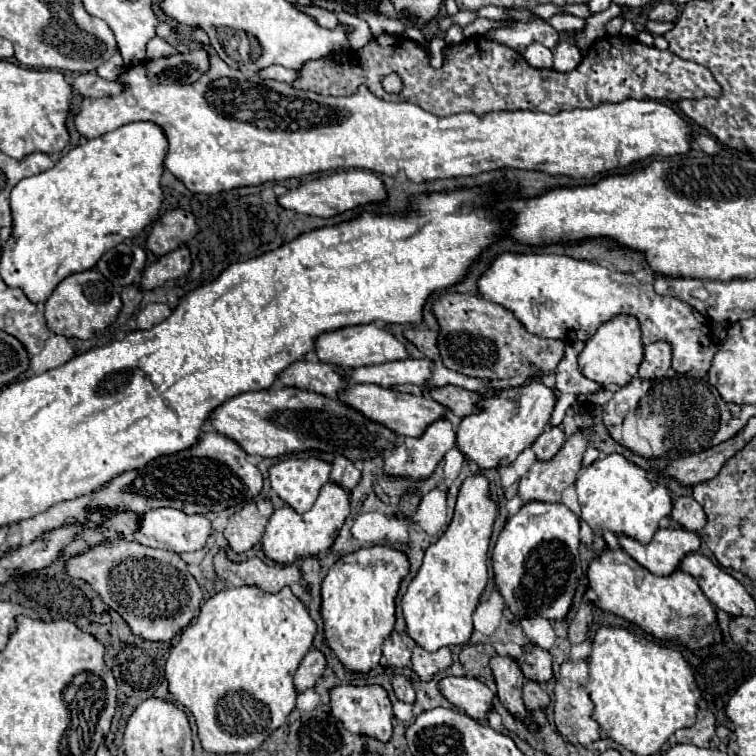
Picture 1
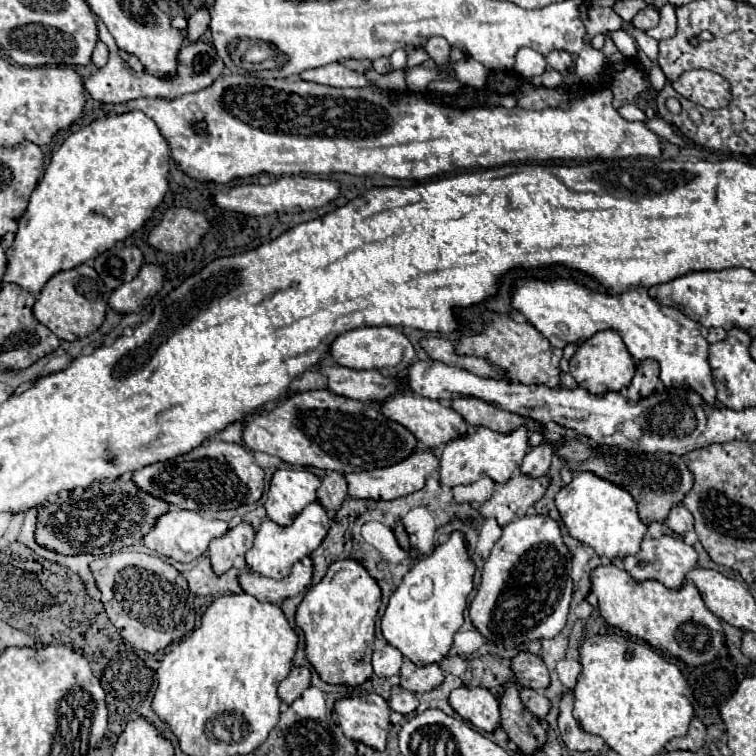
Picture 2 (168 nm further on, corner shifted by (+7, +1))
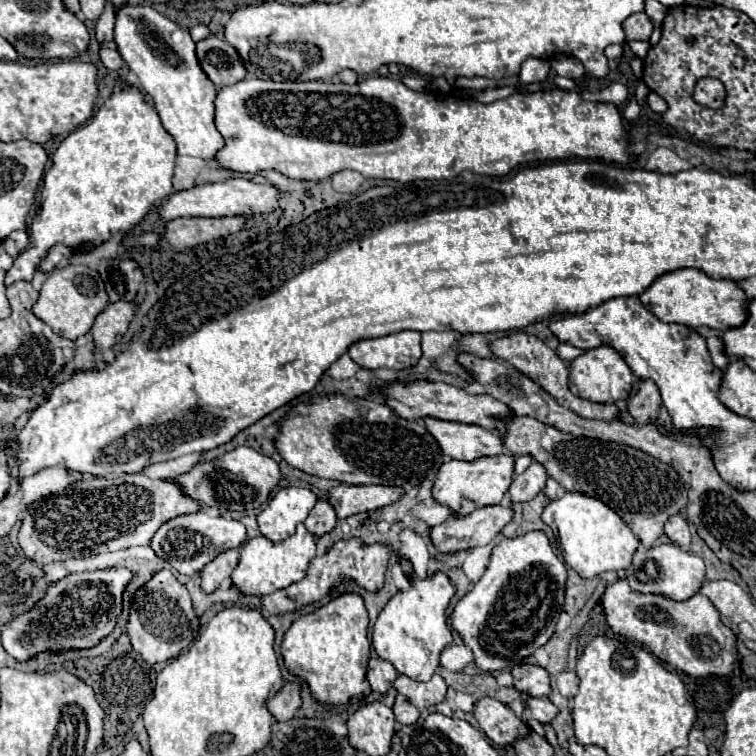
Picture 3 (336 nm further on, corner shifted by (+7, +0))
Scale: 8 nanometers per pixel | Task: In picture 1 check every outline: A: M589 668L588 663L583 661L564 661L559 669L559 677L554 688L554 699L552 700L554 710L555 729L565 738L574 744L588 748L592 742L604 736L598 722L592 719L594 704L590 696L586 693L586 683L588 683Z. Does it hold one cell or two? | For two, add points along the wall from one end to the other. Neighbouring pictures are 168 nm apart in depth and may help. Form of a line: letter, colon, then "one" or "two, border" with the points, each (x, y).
A: one

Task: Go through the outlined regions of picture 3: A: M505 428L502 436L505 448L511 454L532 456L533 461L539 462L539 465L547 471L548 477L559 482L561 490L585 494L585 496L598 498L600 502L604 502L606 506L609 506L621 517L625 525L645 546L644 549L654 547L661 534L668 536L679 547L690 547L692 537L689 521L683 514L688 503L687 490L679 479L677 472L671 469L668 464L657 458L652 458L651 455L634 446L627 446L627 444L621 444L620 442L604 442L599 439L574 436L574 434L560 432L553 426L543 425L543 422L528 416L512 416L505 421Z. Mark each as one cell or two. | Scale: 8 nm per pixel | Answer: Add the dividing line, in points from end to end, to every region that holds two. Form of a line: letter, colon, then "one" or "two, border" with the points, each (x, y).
A: two, border (682, 514), (676, 513), (664, 524), (664, 533)

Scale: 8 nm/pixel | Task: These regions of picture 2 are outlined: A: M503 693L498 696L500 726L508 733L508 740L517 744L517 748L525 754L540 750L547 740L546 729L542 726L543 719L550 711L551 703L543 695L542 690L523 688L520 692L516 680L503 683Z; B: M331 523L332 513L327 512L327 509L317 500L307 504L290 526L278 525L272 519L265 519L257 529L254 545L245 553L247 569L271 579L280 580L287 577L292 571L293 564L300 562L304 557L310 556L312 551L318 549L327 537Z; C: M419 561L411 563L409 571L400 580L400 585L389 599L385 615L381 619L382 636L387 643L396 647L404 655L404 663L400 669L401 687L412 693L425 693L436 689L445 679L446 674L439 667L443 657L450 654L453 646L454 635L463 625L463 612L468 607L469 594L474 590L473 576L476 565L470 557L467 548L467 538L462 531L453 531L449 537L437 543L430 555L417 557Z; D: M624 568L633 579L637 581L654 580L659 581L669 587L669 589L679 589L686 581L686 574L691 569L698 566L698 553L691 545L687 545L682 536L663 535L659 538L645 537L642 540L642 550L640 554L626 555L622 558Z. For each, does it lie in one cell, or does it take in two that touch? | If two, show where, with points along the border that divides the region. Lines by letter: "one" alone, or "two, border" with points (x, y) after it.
A: two, border (520, 692), (520, 702), (541, 719)
B: one
C: two, border (404, 658), (409, 658), (418, 665), (433, 661), (437, 662)
D: one

